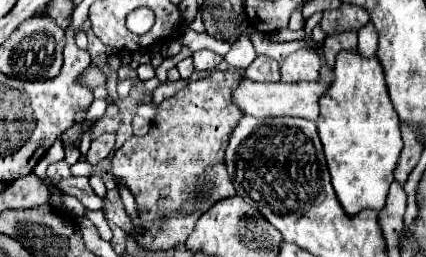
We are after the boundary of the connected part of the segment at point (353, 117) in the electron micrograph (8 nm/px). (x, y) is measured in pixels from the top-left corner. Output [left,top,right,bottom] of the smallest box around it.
[316,49,402,215]

